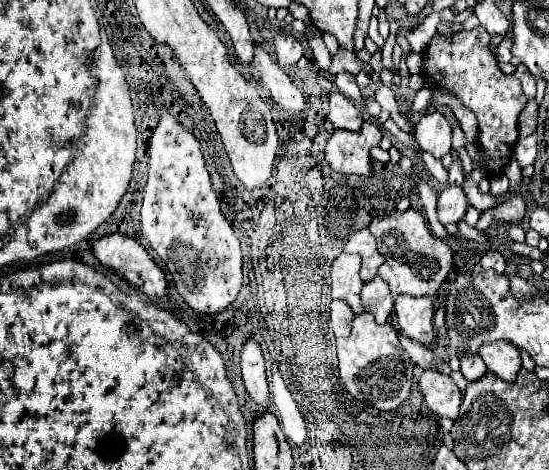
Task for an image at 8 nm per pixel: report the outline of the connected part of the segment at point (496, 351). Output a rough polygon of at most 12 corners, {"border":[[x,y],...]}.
{"border":[[504,341],[484,345],[480,357],[502,381],[516,381],[518,349]]}

